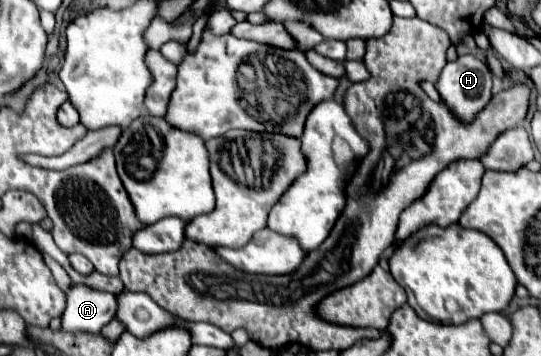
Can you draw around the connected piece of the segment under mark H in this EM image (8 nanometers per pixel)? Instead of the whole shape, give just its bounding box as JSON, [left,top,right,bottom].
[435,55,491,123]

